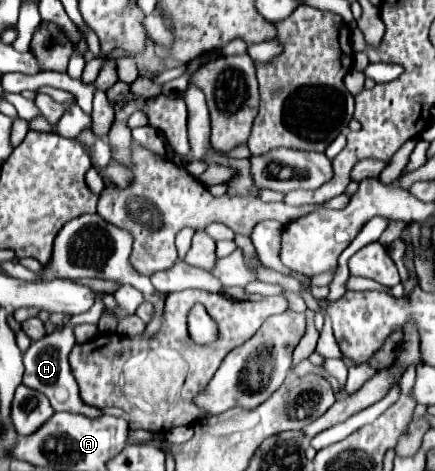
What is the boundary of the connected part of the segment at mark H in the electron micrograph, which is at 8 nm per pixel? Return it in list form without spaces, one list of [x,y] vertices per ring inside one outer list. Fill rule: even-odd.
[[[60,330],[60,332],[54,332],[50,336],[44,336],[36,342],[32,342],[28,352],[24,354],[24,368],[26,368],[24,384],[28,388],[44,392],[56,412],[70,412],[70,414],[82,414],[86,418],[100,418],[102,410],[84,404],[78,396],[78,384],[76,384],[76,380],[70,372],[70,364],[68,364],[68,354],[74,344],[76,344],[74,334],[70,330]]]

